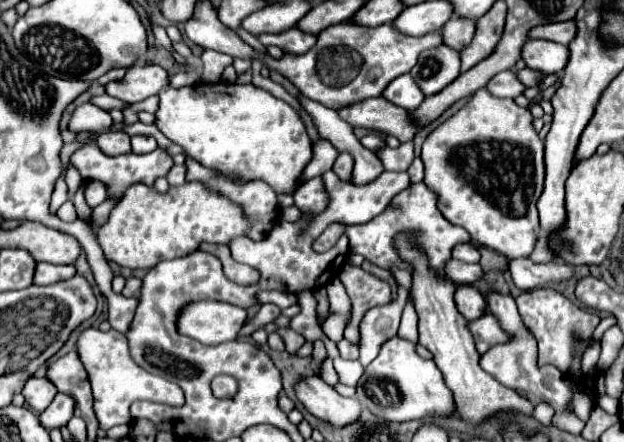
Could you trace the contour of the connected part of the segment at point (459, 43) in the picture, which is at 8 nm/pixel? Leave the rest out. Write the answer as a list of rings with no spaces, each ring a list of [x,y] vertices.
[[[453,16],[443,28],[443,42],[455,50],[463,50],[473,40],[475,26],[477,26],[477,20]]]

